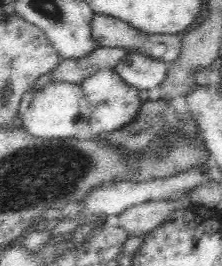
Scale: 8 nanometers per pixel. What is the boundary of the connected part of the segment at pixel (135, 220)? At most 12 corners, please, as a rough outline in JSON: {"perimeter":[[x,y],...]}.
{"perimeter":[[184,200],[145,201],[119,213],[117,224],[128,233],[145,235]]}

